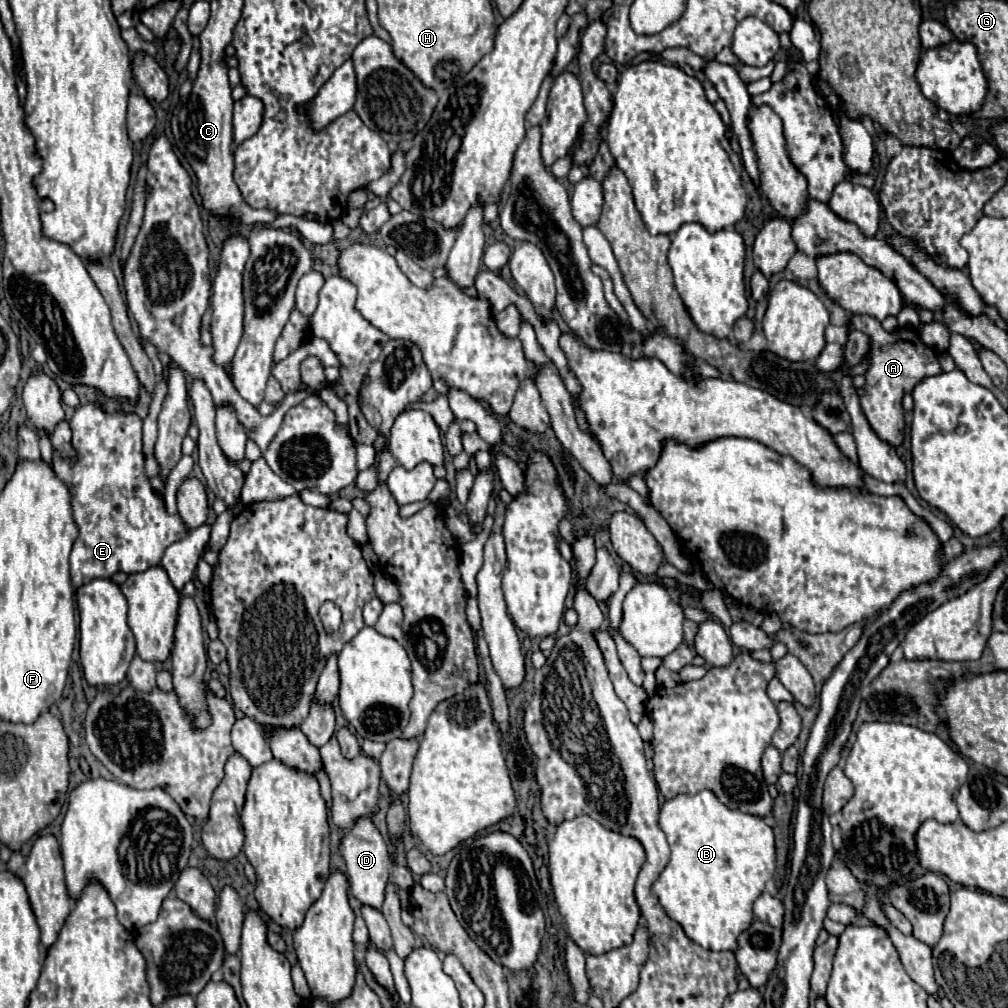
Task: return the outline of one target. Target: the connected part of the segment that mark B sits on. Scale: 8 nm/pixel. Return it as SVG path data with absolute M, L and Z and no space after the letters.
M708 790L694 796L680 794L666 800L660 808L660 828L670 844L670 862L652 884L652 894L660 900L666 914L678 922L686 936L702 948L722 952L738 950L738 936L752 924L752 904L764 892L764 884L775 874L776 849L772 828L758 816L732 812Z

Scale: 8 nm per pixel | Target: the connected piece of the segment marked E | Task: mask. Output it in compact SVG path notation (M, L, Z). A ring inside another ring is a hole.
M96 402L80 404L70 418L72 428L72 448L76 452L76 458L66 458L52 450L52 464L60 480L64 480L68 486L72 486L72 506L74 506L74 520L78 524L78 538L74 542L72 554L70 554L70 576L74 588L80 588L88 580L94 578L110 578L116 572L144 572L152 564L160 564L160 556L168 548L168 544L182 540L188 536L188 530L178 514L168 514L164 506L164 498L150 486L150 480L144 472L144 452L142 452L142 418L134 412L116 412L108 414L104 412ZM140 498L142 500L142 516L144 526L136 528L128 522L128 500Z

